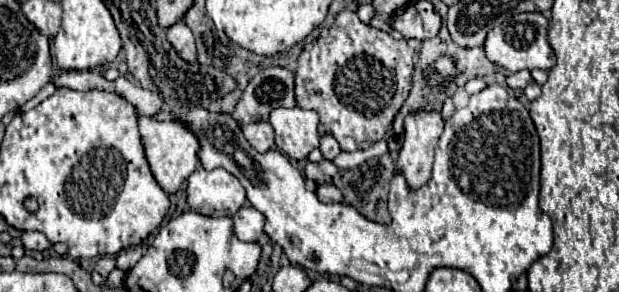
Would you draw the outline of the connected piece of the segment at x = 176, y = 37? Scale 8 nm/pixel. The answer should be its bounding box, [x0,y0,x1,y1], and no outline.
[167,20,197,62]

